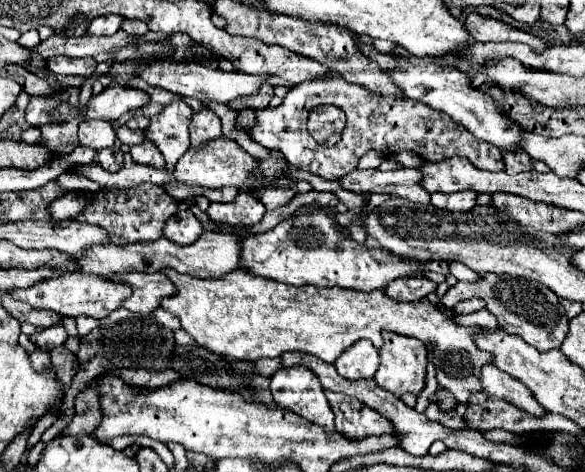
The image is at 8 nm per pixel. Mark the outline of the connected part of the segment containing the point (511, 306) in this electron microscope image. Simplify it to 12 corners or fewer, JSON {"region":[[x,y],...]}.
{"region":[[511,274],[459,280],[443,306],[481,298],[509,334],[561,348],[569,320],[553,290]]}

